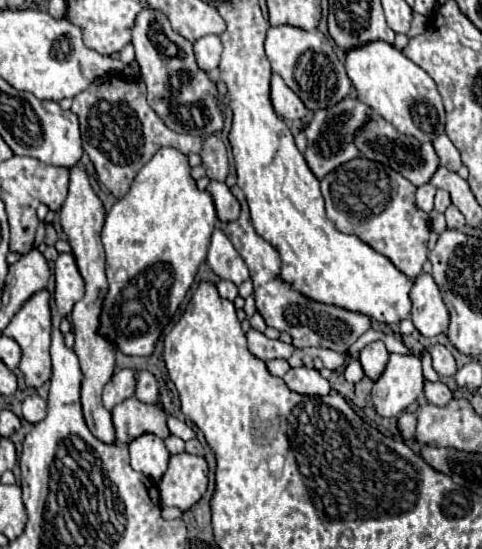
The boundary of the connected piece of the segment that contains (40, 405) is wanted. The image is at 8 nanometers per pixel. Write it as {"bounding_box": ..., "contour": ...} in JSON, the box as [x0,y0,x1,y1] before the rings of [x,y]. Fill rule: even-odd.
{"bounding_box":[23,395,47,423],"contour":[[[31,395],[23,401],[23,419],[29,423],[39,423],[47,415],[47,403],[39,395]]]}

